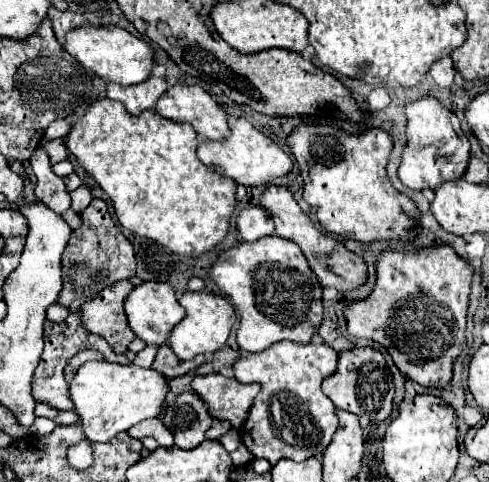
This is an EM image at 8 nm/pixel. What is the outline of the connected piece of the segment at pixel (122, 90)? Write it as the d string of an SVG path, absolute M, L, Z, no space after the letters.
M151 77L139 85L129 85L129 87L121 87L115 83L107 85L107 97L113 101L121 101L127 113L131 115L155 109L157 101L165 95L165 91L167 91L167 81L159 77Z

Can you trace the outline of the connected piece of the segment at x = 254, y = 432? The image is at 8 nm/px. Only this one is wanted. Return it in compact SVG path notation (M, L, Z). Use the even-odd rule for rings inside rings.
M281 341L261 353L243 355L235 365L235 379L241 383L259 383L261 391L255 397L249 419L239 429L245 447L257 457L275 465L281 459L305 461L323 455L333 433L339 427L335 405L321 391L321 381L335 373L339 353L329 345Z

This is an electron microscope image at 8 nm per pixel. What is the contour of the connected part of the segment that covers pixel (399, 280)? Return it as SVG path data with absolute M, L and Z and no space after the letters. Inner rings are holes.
M441 245L433 249L423 249L419 253L401 253L401 251L385 251L377 259L377 283L373 293L347 307L347 331L357 339L371 339L383 345L393 363L401 373L405 373L411 381L431 387L445 389L453 379L453 361L463 353L465 325L467 325L467 307L471 293L473 267L463 261L453 247Z

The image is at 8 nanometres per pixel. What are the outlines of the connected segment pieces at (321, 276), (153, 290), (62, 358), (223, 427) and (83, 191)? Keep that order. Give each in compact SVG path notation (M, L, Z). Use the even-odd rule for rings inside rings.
M277 185L267 187L261 195L261 205L271 215L271 219L275 221L275 235L289 239L289 241L299 245L299 249L307 257L313 273L317 275L317 279L323 287L335 287L337 291L351 291L351 289L355 289L367 281L365 261L359 255L345 249L341 241L327 237L321 231L317 231L313 221L307 217L307 213L303 213L303 209L297 205L297 201L293 199L289 189L277 187Z
M147 281L129 293L129 297L125 299L125 313L131 331L147 345L157 347L169 343L169 333L173 331L173 325L177 325L185 317L185 309L179 305L173 287L169 283L153 283L153 281Z
M71 313L65 321L61 323L51 323L51 321L45 321L45 349L43 349L43 355L41 355L41 361L35 369L35 375L33 375L33 397L35 401L39 403L47 403L49 407L53 409L59 409L59 411L69 411L73 409L73 403L69 399L69 391L67 391L67 383L65 383L65 375L63 375L63 369L67 365L67 361L77 355L79 351L83 349L99 349L105 357L105 361L113 361L113 363L133 363L135 359L135 353L131 351L125 351L125 353L113 353L113 349L109 349L109 345L97 337L97 335L91 335L83 325L81 325L81 313Z
M215 419L213 425L211 425L211 429L205 433L205 437L207 437L207 439L219 439L219 437L225 435L229 429L233 429L233 427L229 425L229 421L219 421L219 419Z
M81 185L81 187L77 187L73 193L71 193L71 209L75 211L75 213L81 213L89 203L91 203L91 193L89 193L89 189L87 189L87 185Z

